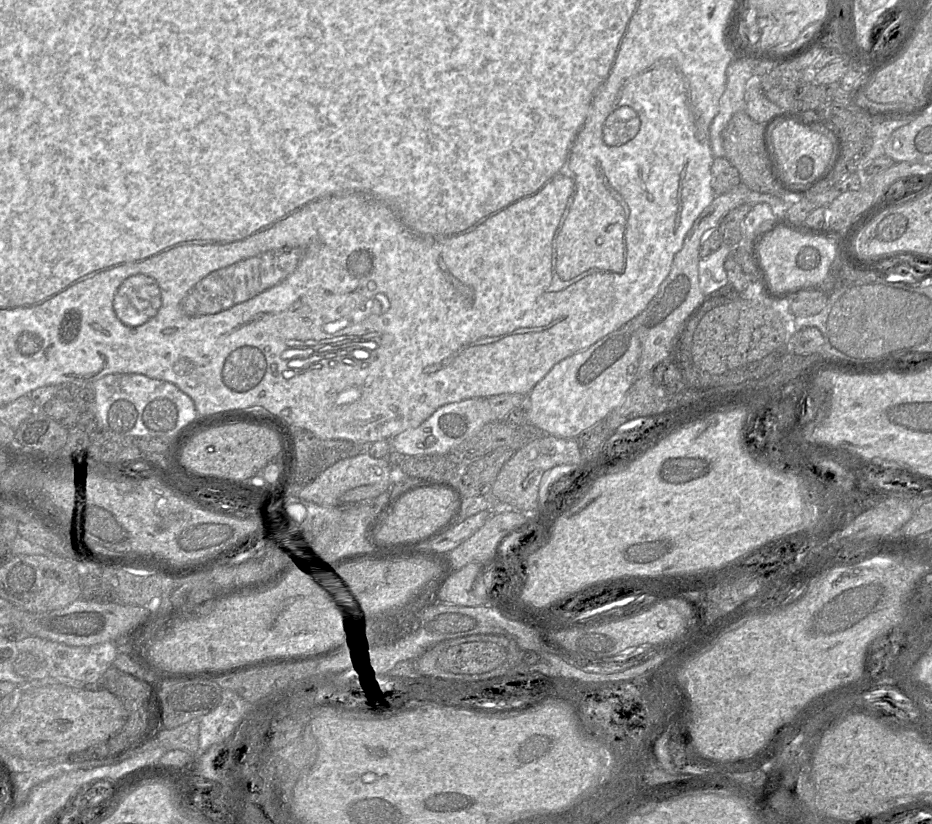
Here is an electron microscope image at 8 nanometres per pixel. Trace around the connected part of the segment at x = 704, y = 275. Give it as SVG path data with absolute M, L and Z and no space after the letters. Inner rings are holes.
M723 243L718 250L708 257L700 258L698 264L699 285L705 296L728 284L724 263L730 253L731 246Z

